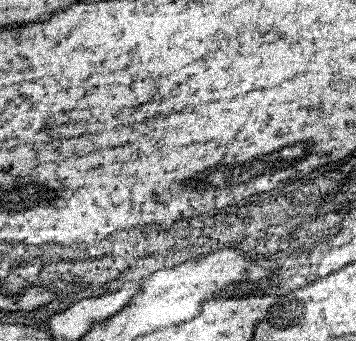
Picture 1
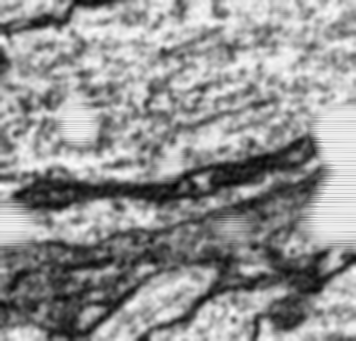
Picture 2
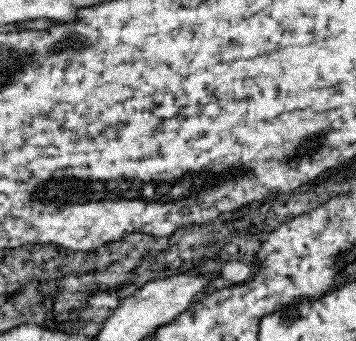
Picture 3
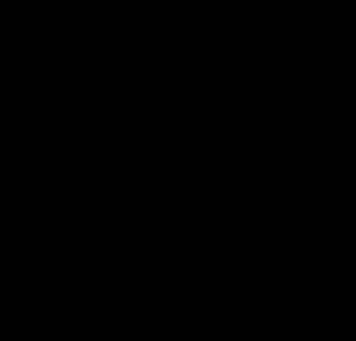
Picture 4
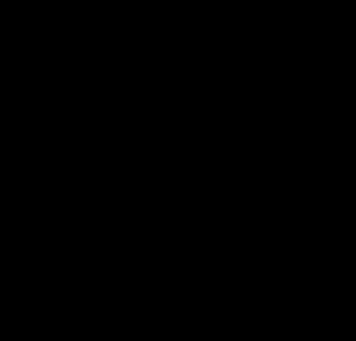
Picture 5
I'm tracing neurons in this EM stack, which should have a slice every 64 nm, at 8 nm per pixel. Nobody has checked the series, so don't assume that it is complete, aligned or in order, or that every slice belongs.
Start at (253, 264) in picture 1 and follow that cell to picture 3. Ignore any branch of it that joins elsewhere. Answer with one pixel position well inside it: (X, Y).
(160, 302)

